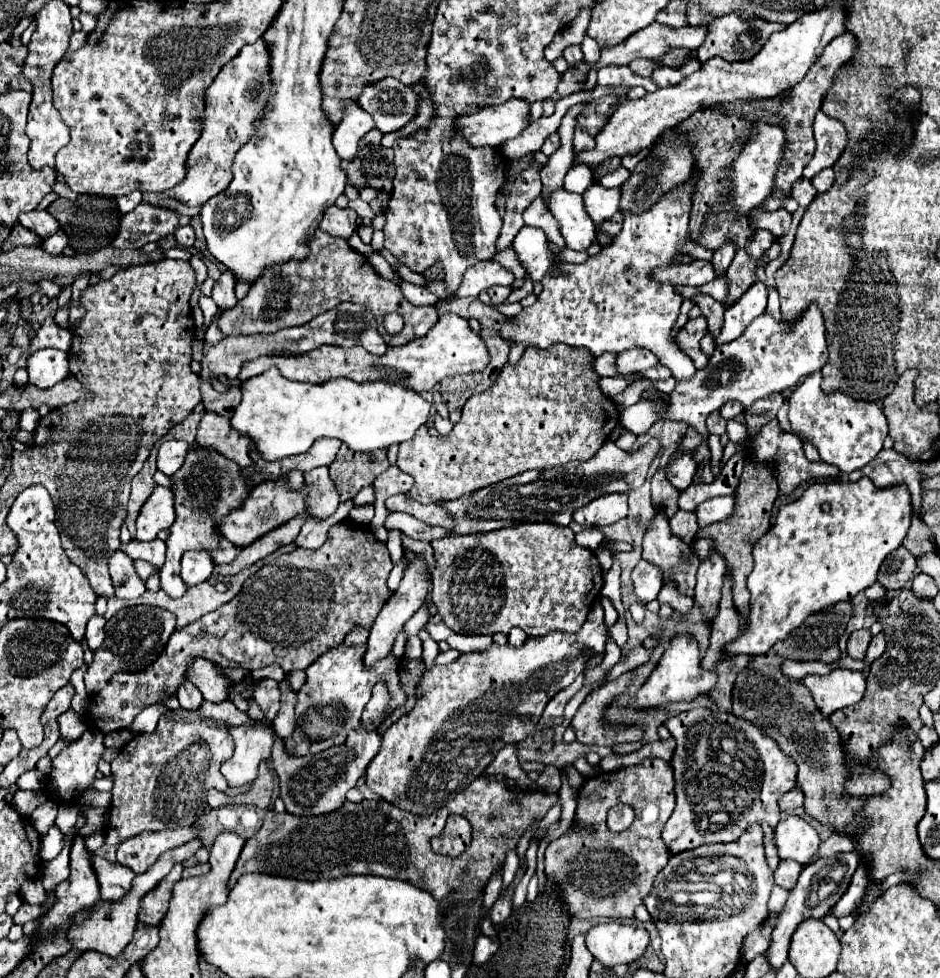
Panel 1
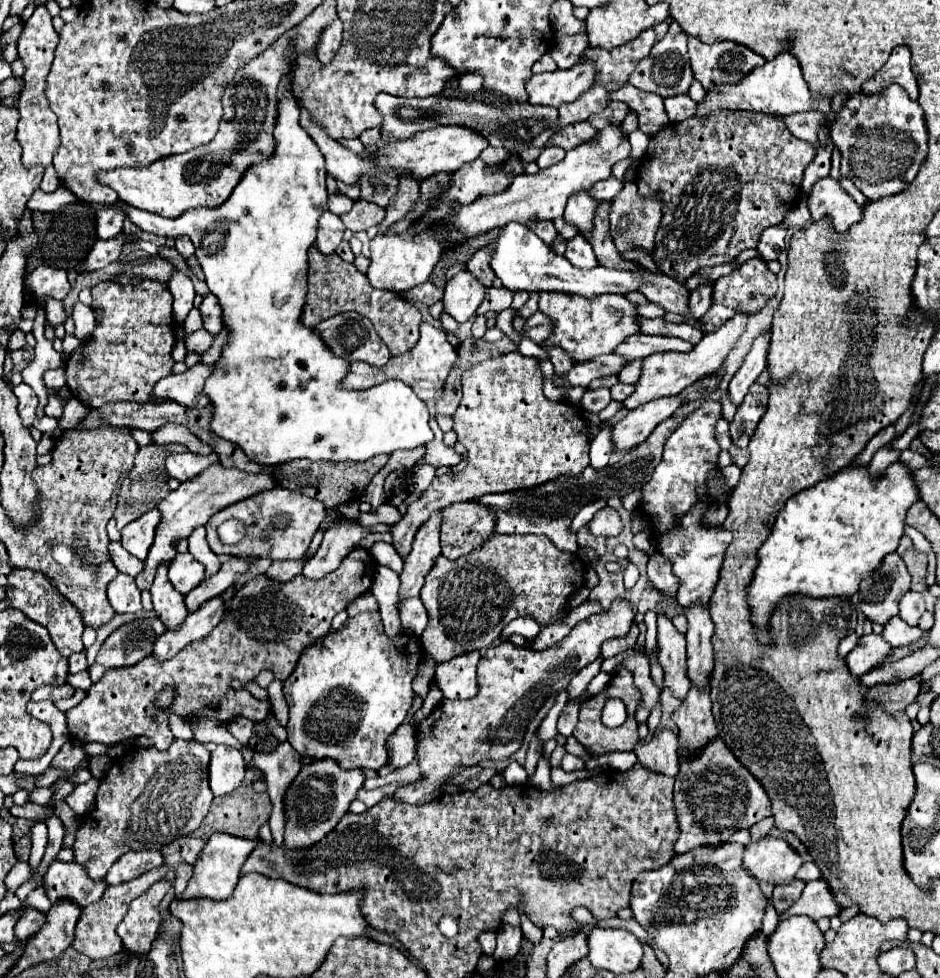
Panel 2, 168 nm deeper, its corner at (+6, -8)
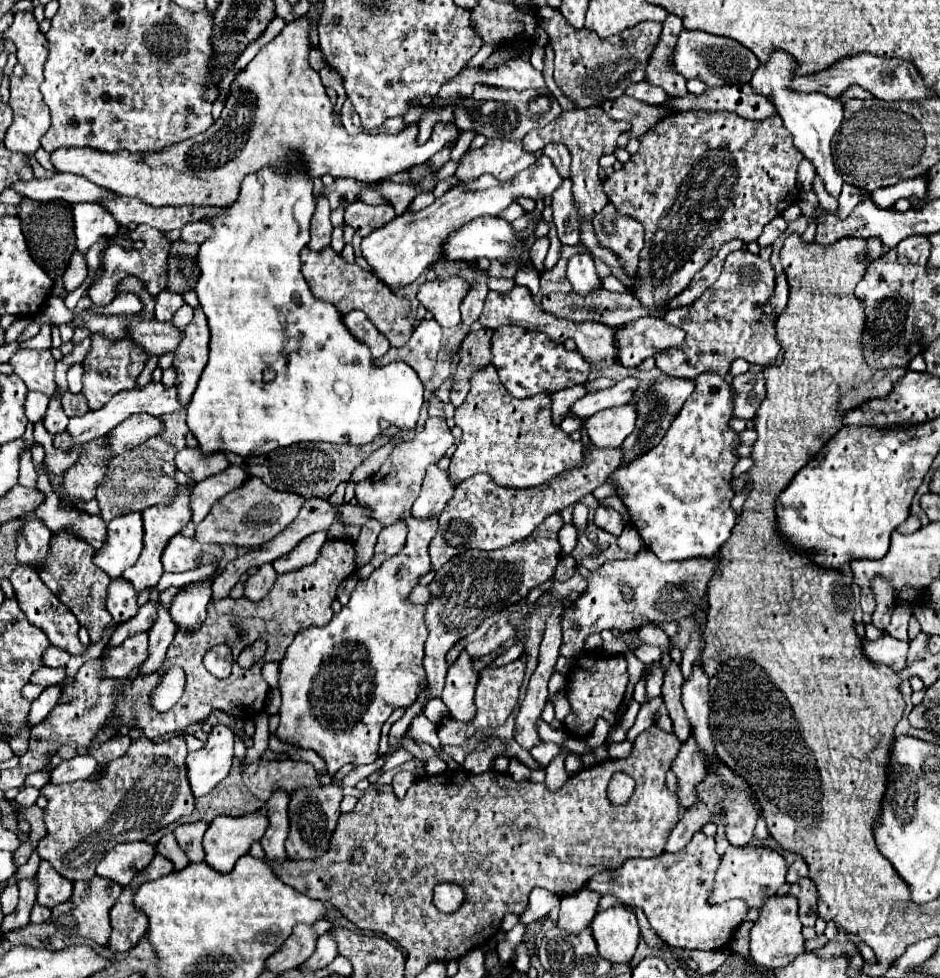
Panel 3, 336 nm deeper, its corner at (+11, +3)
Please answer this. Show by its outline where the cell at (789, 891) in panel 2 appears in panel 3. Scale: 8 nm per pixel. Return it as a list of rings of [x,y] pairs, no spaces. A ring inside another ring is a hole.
[[[806,876],[806,878],[798,878],[792,886],[790,886],[790,896],[798,898],[800,904],[800,920],[804,926],[814,926],[816,918],[818,918],[818,890],[814,886],[814,882]]]

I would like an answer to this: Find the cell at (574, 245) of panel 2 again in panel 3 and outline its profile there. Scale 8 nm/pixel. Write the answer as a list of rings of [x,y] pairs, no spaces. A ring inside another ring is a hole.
[[[574,254],[568,260],[568,280],[578,294],[590,294],[600,288],[600,278],[596,276],[592,254]]]

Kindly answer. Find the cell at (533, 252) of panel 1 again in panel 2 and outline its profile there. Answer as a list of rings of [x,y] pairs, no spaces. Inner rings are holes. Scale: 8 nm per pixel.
[[[507,223],[495,241],[491,255],[491,269],[503,281],[503,287],[509,291],[559,291],[567,295],[583,295],[597,297],[603,293],[629,293],[637,291],[643,283],[641,277],[635,277],[631,271],[617,269],[577,269],[565,257],[553,253],[549,245],[545,245],[529,227],[521,223]]]

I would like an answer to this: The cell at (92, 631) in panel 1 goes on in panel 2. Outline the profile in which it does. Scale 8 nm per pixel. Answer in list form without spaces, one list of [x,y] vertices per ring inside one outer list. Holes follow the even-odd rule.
[[[81,651],[81,653],[73,653],[73,655],[69,657],[69,675],[79,673],[79,671],[85,671],[85,669],[87,669],[85,651]]]

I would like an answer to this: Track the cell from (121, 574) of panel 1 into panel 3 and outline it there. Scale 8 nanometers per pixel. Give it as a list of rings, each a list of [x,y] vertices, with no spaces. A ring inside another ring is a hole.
[[[122,576],[112,578],[108,584],[106,606],[108,606],[108,612],[112,614],[114,622],[126,622],[126,618],[132,618],[138,612],[134,586]]]

